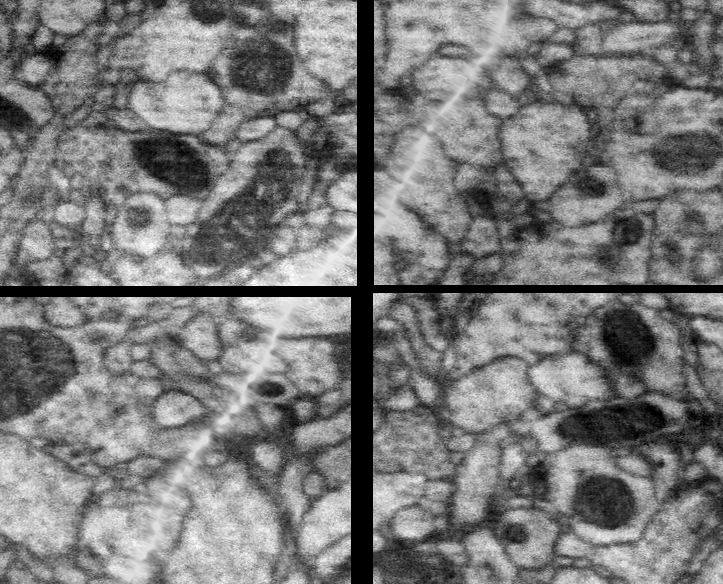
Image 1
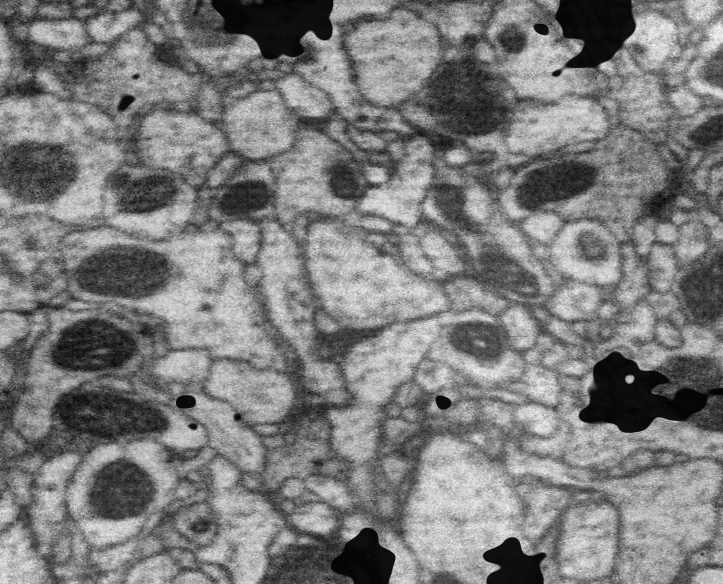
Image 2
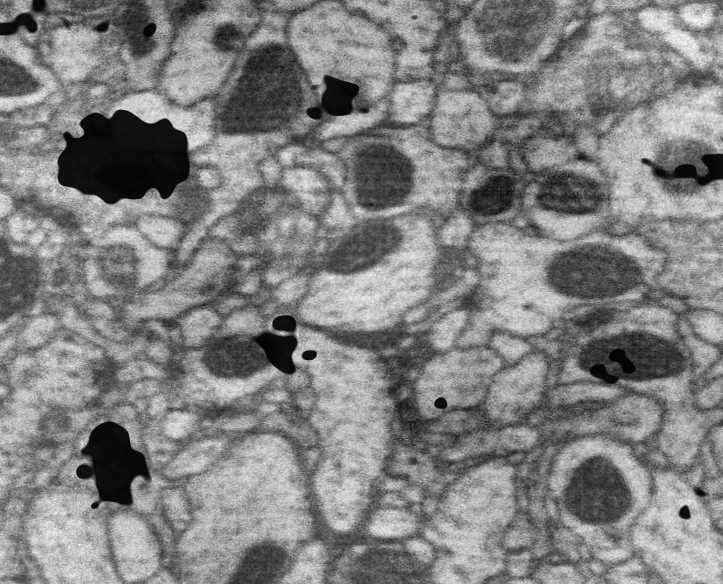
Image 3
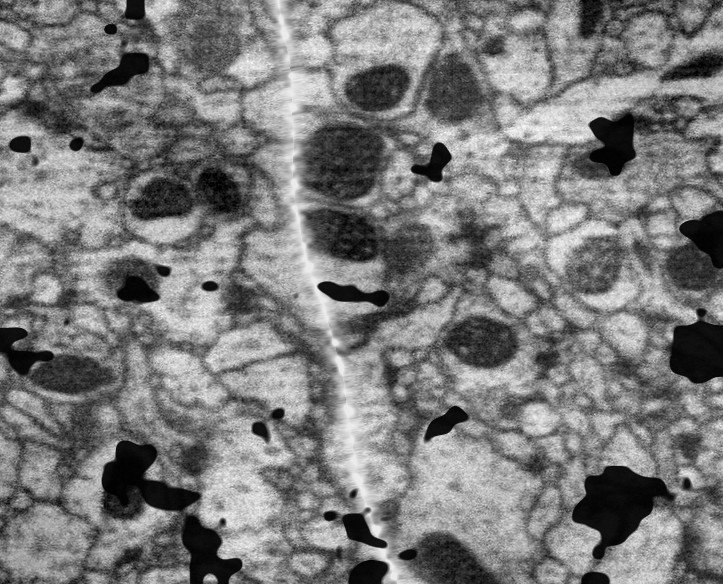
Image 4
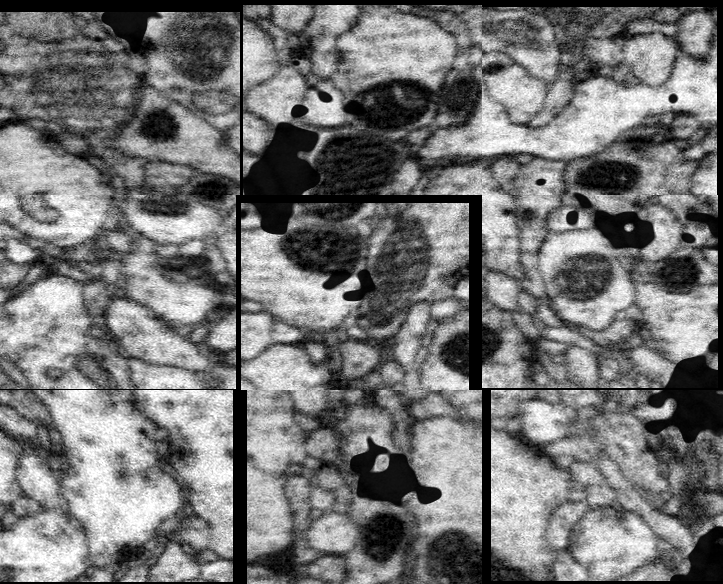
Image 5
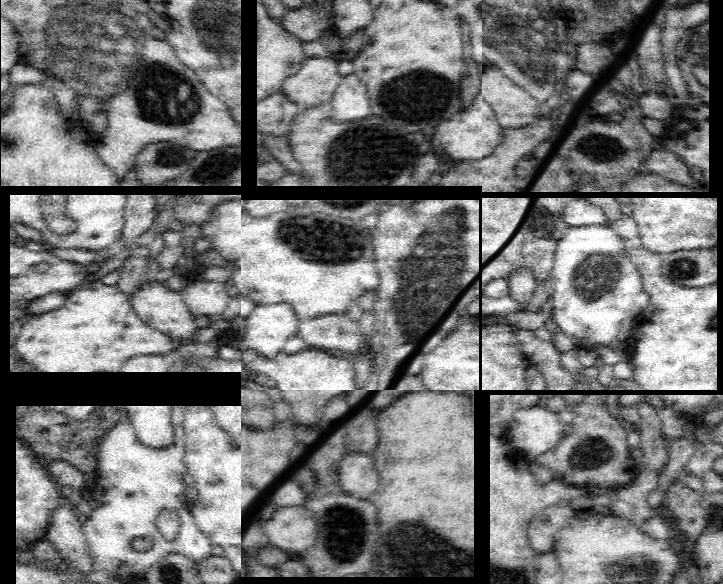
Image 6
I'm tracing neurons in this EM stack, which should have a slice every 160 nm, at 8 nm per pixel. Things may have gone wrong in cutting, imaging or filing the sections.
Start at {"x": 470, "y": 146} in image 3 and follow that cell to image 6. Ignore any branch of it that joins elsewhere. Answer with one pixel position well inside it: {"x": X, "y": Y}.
{"x": 316, "y": 85}

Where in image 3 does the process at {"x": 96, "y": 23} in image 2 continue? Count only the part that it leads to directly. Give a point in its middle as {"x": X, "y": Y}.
{"x": 697, "y": 49}

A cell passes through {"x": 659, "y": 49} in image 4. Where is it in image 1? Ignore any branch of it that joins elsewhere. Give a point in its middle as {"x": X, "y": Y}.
{"x": 67, "y": 5}

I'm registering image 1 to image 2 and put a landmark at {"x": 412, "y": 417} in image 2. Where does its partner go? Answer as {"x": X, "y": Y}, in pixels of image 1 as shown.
{"x": 293, "y": 428}

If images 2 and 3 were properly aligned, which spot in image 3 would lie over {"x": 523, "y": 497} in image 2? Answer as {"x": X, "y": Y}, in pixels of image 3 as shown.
{"x": 190, "y": 492}

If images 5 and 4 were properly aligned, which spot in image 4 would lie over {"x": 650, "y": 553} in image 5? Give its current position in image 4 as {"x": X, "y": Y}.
{"x": 628, "y": 546}

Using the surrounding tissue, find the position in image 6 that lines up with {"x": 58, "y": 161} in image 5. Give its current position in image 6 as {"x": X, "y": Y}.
{"x": 71, "y": 142}

